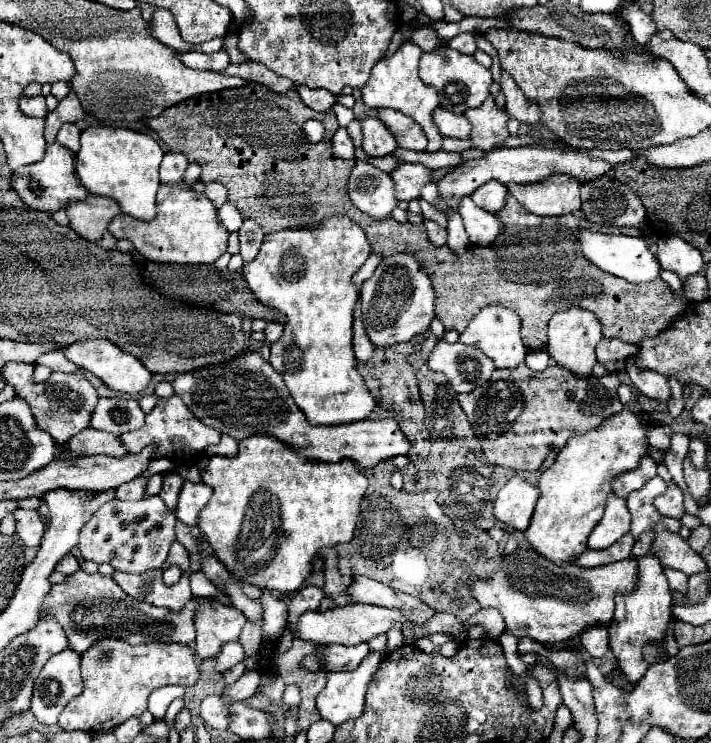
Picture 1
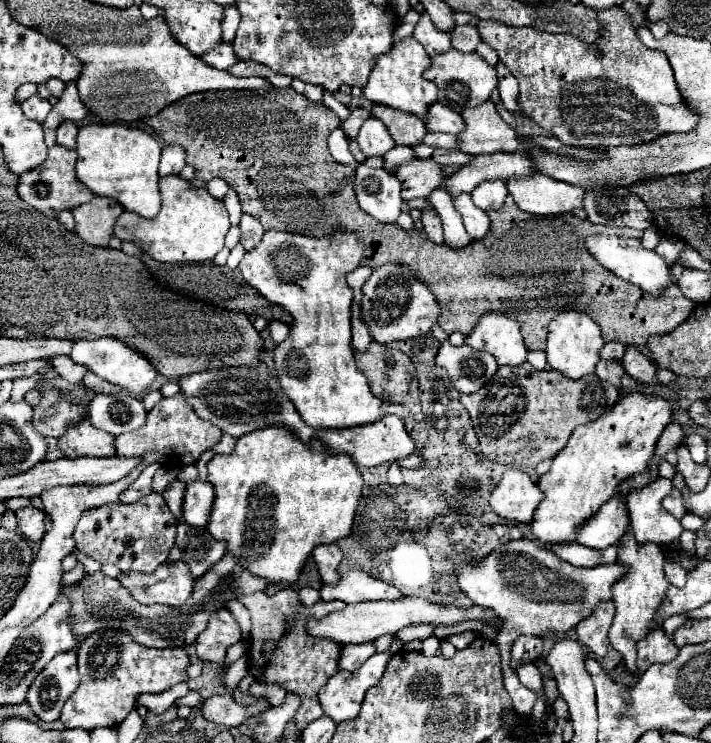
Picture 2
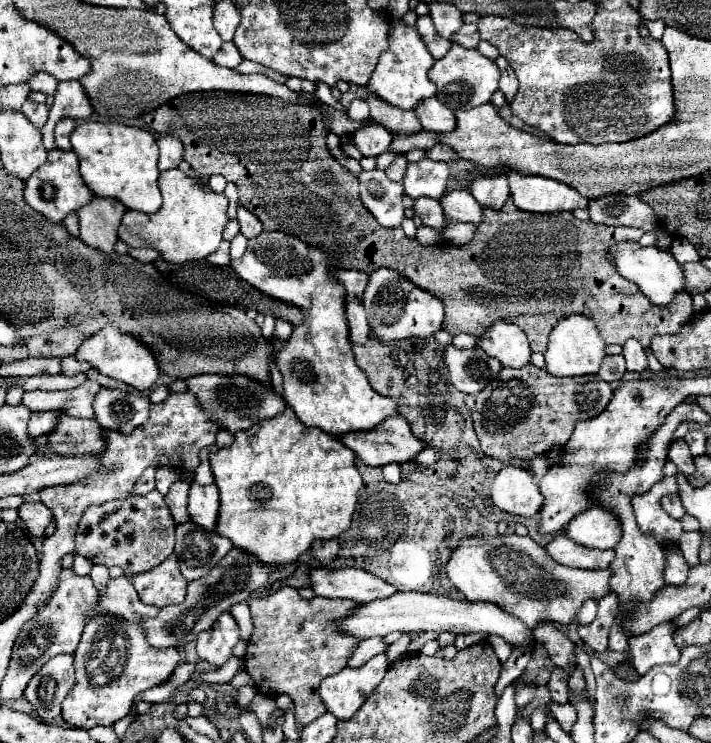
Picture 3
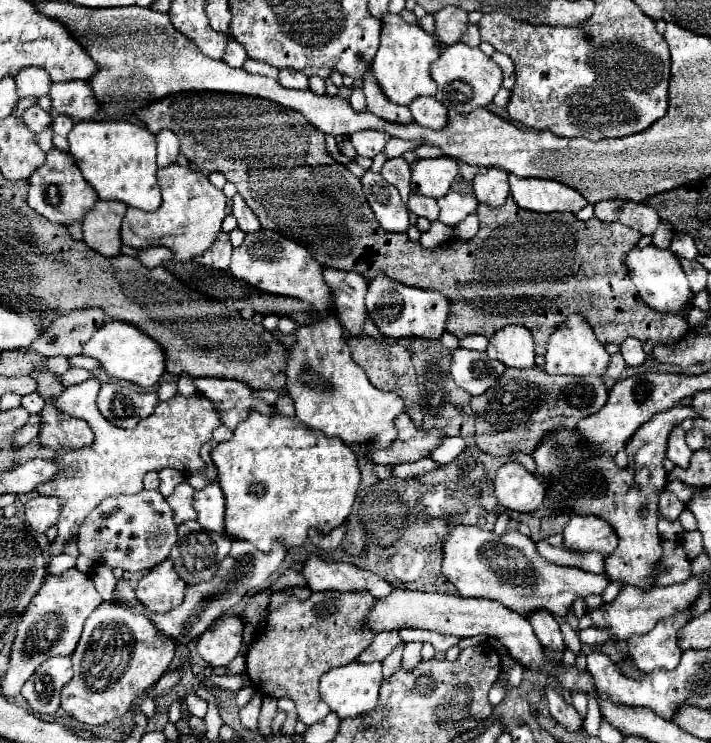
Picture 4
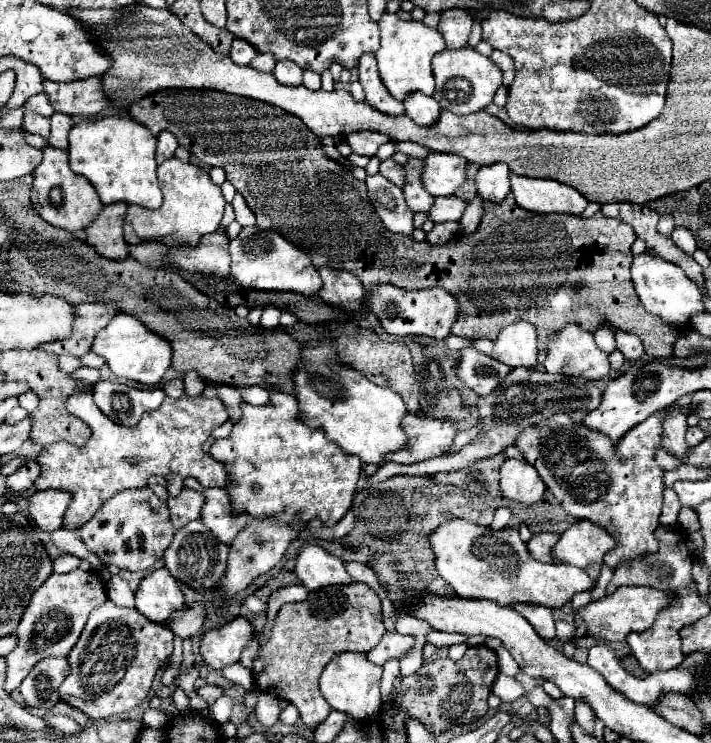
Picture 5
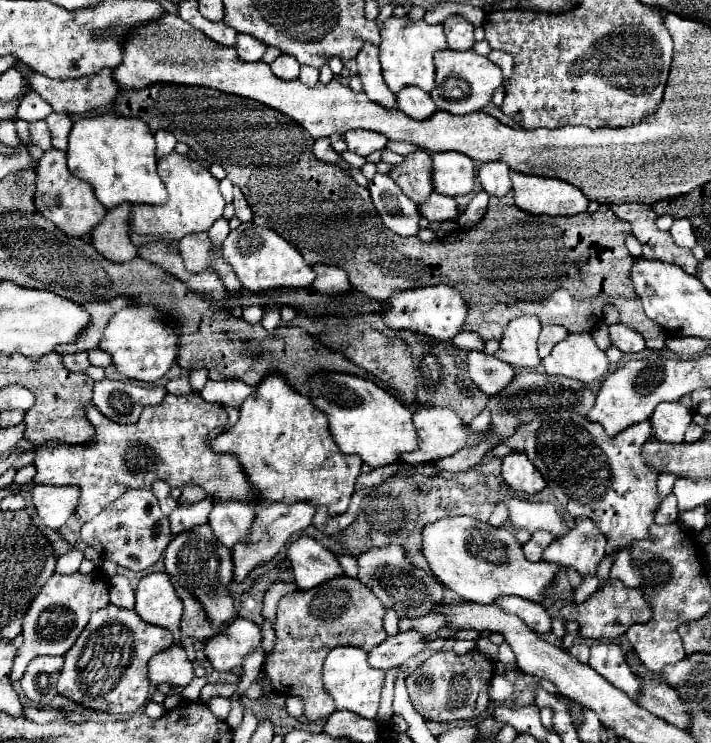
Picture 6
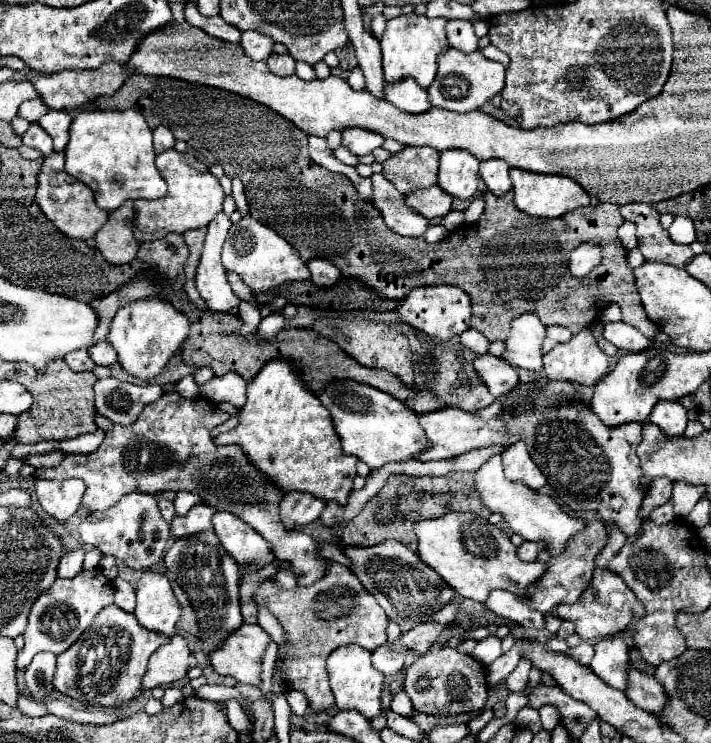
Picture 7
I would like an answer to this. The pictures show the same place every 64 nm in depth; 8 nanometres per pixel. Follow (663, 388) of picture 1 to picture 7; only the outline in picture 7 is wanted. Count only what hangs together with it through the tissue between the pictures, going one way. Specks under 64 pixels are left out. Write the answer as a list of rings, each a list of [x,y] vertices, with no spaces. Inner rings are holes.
[[[610,322],[604,326],[604,338],[614,344],[620,350],[630,350],[630,352],[642,352],[646,348],[650,348],[652,342],[648,342],[648,338],[638,332],[636,328],[624,324],[624,322]]]

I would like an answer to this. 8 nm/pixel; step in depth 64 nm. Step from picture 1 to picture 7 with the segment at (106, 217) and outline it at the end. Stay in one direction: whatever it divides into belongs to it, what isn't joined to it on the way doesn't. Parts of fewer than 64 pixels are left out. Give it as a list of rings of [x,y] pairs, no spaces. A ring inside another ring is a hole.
[[[128,200],[118,210],[110,212],[106,224],[96,234],[96,248],[112,264],[128,264],[136,258],[138,242],[132,234],[134,202]]]

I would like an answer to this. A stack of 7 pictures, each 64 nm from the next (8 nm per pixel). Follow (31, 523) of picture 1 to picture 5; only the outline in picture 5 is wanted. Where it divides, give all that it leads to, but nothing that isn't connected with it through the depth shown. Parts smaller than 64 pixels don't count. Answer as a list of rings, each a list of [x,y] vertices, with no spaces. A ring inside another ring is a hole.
[[[44,490],[36,492],[28,500],[28,518],[34,526],[44,532],[54,532],[62,526],[62,516],[70,504],[72,496],[62,490]]]

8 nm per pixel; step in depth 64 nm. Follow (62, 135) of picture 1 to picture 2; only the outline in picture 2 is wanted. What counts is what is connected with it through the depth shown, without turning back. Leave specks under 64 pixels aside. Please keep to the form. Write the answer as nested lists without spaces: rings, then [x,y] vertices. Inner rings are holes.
[[[62,122],[58,126],[58,144],[66,148],[76,148],[76,134],[78,126],[74,122]]]

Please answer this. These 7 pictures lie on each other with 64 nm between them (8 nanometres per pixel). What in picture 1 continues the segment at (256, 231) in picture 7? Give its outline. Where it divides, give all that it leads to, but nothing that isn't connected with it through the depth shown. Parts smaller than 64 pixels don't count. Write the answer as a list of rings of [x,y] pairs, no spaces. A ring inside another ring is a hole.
[[[328,216],[314,230],[266,234],[256,260],[244,268],[244,278],[256,300],[286,316],[282,338],[270,348],[270,364],[282,374],[290,396],[314,426],[366,420],[376,406],[356,370],[352,352],[352,320],[358,302],[352,276],[370,252],[370,242],[354,220]]]

